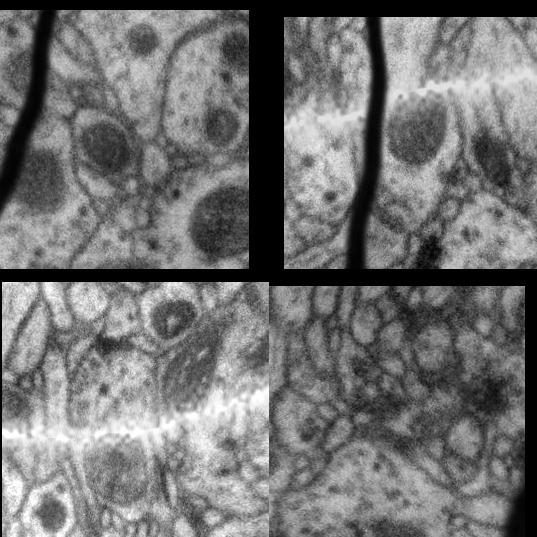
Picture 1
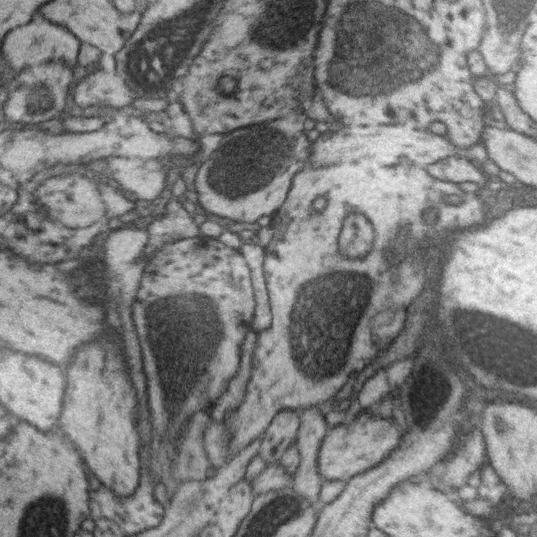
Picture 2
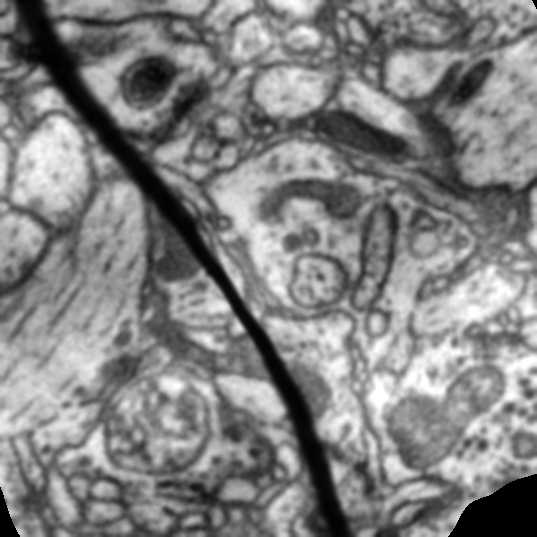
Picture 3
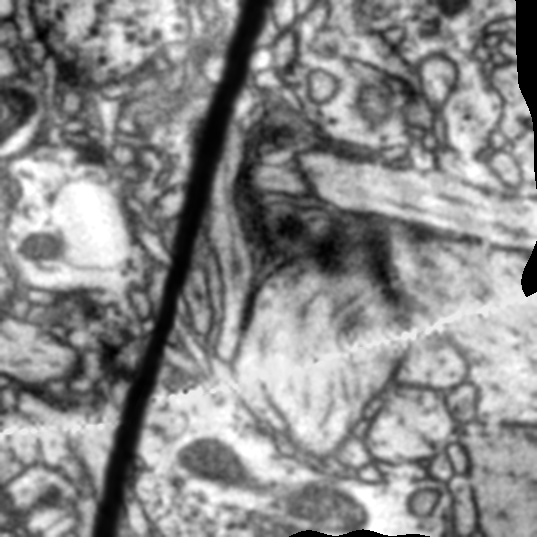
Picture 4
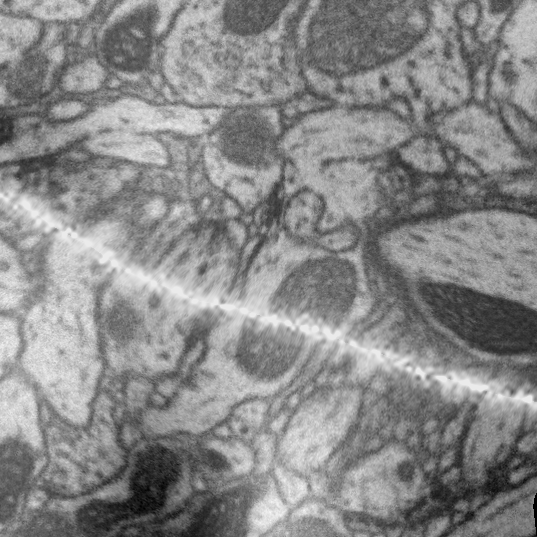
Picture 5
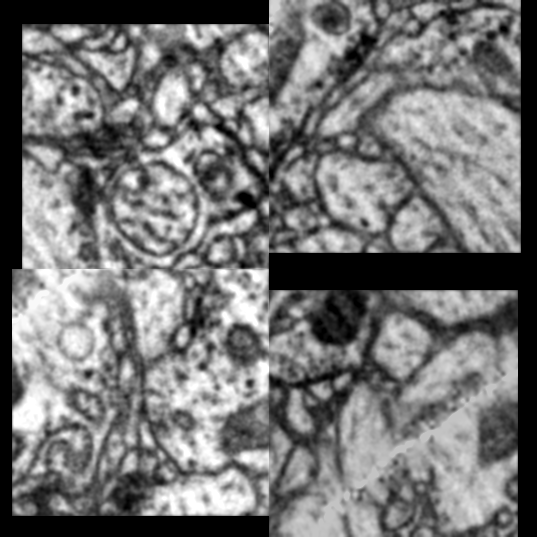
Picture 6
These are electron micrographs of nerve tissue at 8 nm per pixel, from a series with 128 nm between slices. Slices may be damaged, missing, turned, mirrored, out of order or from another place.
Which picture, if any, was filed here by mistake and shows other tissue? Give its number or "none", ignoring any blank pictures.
1

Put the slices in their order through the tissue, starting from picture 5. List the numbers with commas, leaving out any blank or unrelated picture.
5, 2, 3, 6, 4

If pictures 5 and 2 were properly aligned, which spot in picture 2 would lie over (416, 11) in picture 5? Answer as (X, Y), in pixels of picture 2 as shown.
(426, 49)

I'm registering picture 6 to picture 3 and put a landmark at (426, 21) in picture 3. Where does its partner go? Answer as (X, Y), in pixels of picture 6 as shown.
(339, 322)

